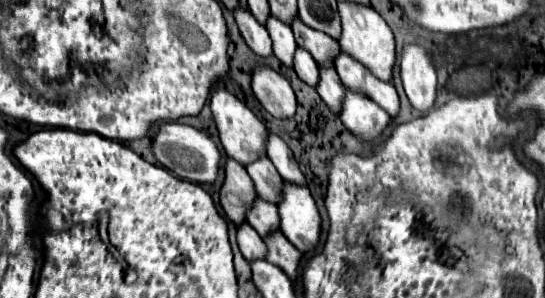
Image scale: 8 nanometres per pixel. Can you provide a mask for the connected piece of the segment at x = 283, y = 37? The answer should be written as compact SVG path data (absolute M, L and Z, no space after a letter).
M268 17L266 21L266 29L272 37L272 49L274 49L274 55L286 65L286 67L292 67L292 55L296 51L296 41L294 41L294 35L292 35L292 29L290 25L284 25L284 21L280 21L278 17Z

